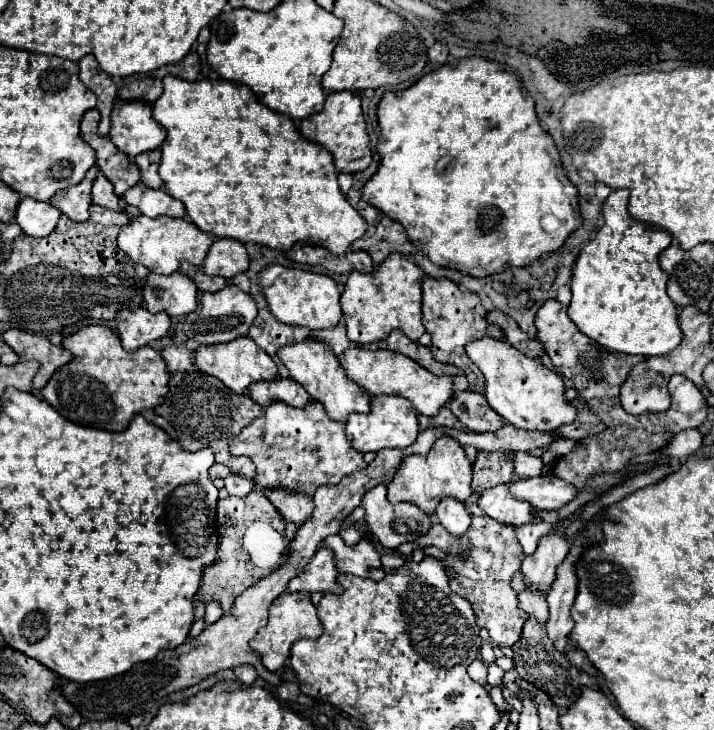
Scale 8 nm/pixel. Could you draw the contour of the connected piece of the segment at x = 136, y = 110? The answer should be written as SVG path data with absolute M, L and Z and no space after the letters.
M123 102L113 112L109 138L129 158L159 148L165 136L167 132L153 120L151 106L145 102Z

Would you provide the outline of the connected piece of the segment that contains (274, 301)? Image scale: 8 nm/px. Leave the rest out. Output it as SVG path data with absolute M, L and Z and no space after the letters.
M273 264L261 272L259 284L265 292L269 310L283 324L291 324L291 326L297 324L309 330L323 330L323 328L333 328L343 322L343 310L339 304L343 286L337 284L331 276Z

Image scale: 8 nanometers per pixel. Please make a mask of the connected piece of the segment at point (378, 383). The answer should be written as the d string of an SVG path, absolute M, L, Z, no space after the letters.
M351 348L345 352L341 366L347 376L365 388L369 394L395 394L411 400L419 414L435 416L441 406L447 406L447 400L453 396L453 376L435 376L429 370L423 370L411 358L391 352L391 350L367 350L367 348Z

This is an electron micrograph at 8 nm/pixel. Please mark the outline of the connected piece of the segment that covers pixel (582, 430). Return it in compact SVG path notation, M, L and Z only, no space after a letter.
M581 404L579 408L579 414L577 414L577 420L567 424L567 426L561 426L559 428L559 434L563 438L571 438L571 440L583 440L587 436L593 436L593 434L599 434L603 432L607 426L587 408L587 404Z

